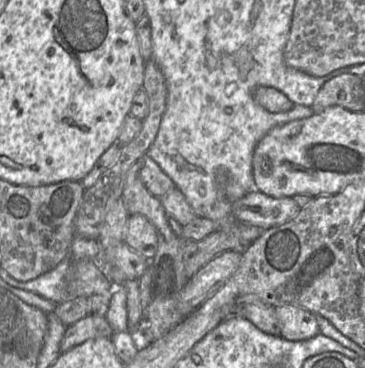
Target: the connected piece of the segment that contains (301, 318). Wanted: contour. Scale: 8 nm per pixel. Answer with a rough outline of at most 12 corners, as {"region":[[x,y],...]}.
{"region":[[293,305],[275,307],[281,337],[320,334],[315,314]]}

